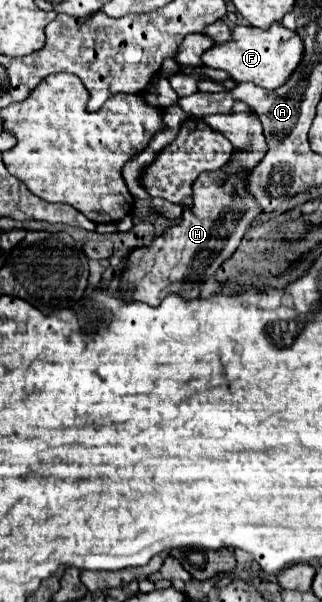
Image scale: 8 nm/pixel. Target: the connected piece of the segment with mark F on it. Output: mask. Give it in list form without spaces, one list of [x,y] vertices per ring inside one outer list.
[[[282,24],[270,26],[270,30],[260,30],[254,26],[236,26],[232,32],[232,40],[226,44],[212,46],[202,60],[206,66],[220,68],[230,72],[236,82],[254,82],[260,88],[276,90],[280,88],[298,68],[304,56],[304,42],[298,32],[282,28]]]

